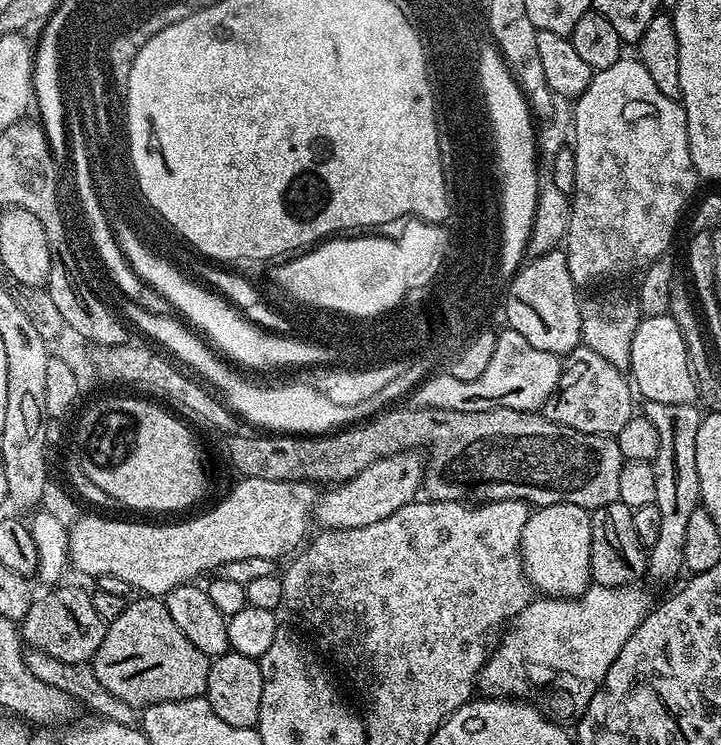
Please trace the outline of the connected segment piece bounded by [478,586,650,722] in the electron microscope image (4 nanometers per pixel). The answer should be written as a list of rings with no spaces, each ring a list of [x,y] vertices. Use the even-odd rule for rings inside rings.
[[[589,586],[581,596],[533,599],[516,617],[516,628],[484,664],[479,691],[488,698],[528,698],[537,688],[544,695],[543,711],[551,719],[575,721],[588,709],[614,658],[649,611],[648,596],[640,586]]]

